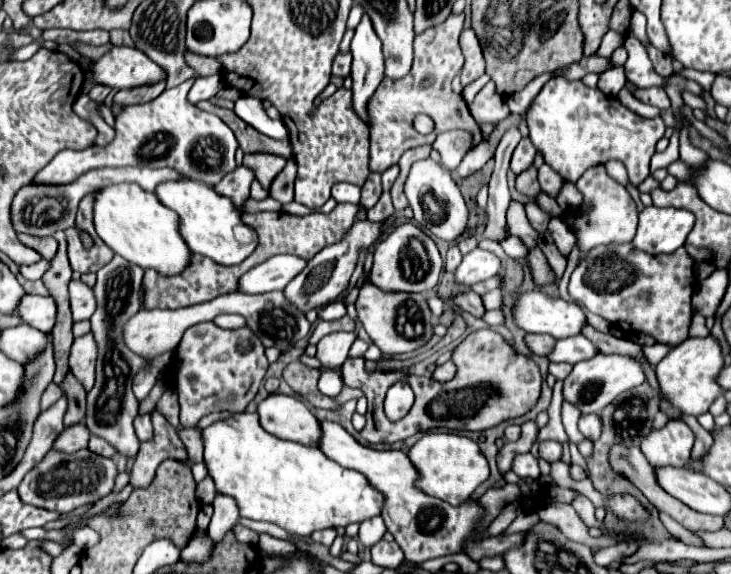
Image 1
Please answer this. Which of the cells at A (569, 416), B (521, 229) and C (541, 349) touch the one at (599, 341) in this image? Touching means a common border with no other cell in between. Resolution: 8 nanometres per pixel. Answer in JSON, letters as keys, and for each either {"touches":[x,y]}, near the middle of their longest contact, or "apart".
{"A":"apart","B":"apart","C":"apart"}

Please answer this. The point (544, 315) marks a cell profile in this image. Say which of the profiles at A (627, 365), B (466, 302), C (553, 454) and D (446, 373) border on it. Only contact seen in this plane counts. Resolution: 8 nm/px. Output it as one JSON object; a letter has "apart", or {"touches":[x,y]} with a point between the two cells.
{"A":"apart","B":"apart","C":"apart","D":"apart"}

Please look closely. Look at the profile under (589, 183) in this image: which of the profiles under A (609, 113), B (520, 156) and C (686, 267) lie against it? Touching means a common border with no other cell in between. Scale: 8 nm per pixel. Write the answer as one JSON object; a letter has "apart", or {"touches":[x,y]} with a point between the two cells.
{"A":{"touches":[588,169]},"B":"apart","C":{"touches":[608,243]}}

